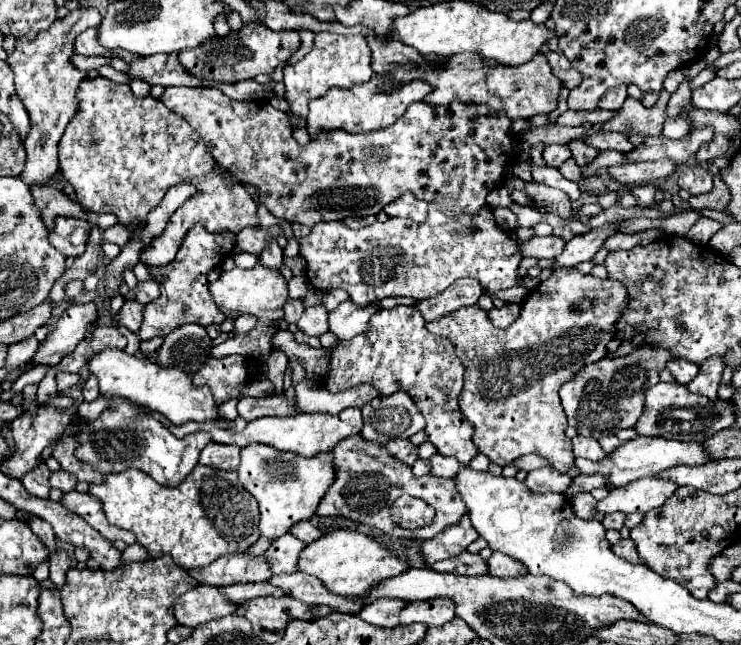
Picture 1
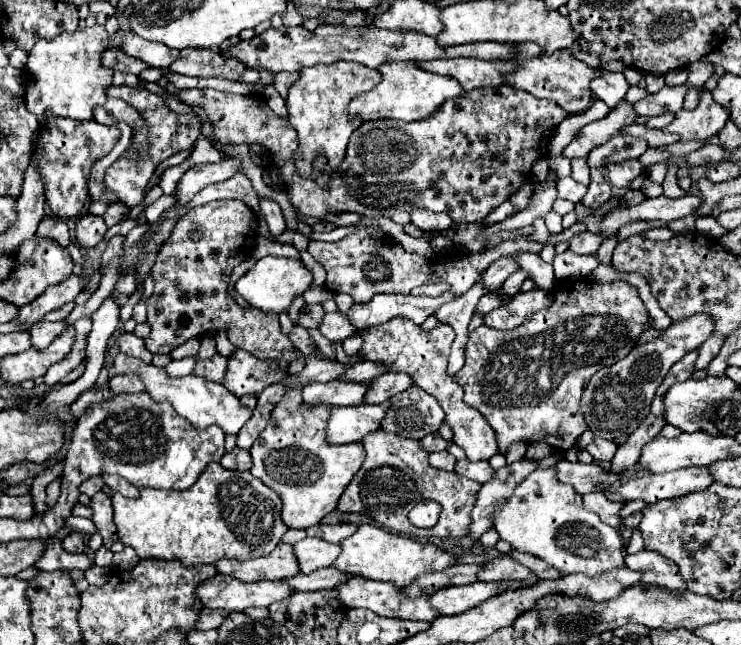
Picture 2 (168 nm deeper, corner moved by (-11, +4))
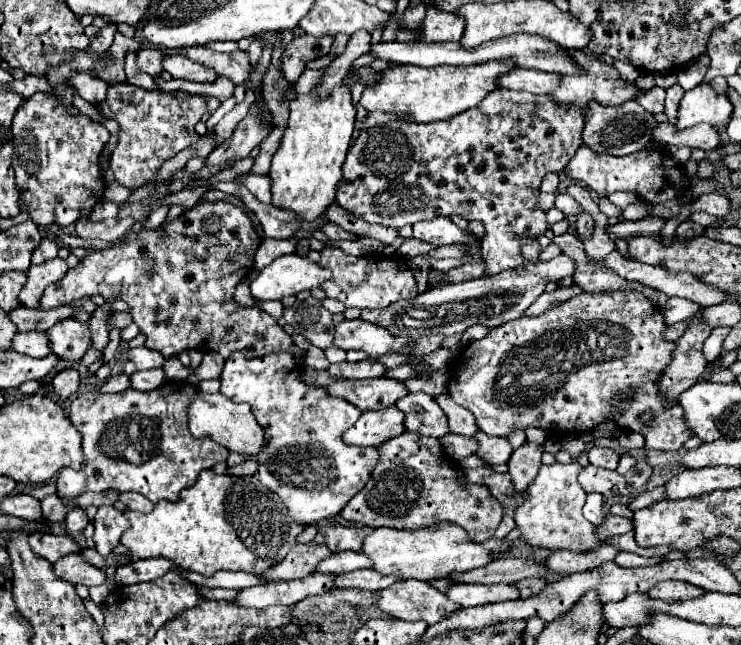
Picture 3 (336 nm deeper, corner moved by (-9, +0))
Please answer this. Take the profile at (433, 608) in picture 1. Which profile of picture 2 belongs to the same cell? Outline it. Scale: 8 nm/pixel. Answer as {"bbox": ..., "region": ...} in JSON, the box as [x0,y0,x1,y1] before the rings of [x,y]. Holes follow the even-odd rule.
{"bbox":[430,582,500,616],"region":[[[474,582],[474,584],[466,584],[466,586],[458,586],[458,588],[456,586],[442,588],[442,590],[434,592],[430,598],[432,598],[432,606],[440,614],[452,616],[452,614],[460,614],[462,610],[470,610],[496,594],[500,594],[500,588],[496,584]]]}

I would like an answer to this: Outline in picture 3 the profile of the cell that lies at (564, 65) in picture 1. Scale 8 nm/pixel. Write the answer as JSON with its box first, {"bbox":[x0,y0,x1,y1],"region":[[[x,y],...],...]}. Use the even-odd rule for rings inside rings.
{"bbox":[636,86,665,114],"region":[[[654,86],[652,89],[642,92],[641,96],[636,98],[636,101],[641,99],[641,106],[653,114],[658,114],[664,112],[665,97],[665,89]]]}

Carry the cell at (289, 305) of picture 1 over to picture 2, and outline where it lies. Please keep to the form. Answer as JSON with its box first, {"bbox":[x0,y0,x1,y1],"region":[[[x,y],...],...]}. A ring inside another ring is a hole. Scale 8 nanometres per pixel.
{"bbox":[296,304,324,328],"region":[[[312,304],[312,306],[304,306],[298,314],[296,324],[304,326],[304,328],[320,328],[320,322],[324,318],[324,310],[320,304]]]}

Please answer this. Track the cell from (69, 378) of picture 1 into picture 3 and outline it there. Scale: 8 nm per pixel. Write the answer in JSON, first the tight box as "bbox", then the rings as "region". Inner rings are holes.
{"bbox":[52,368,80,398],"region":[[[72,368],[62,370],[62,372],[58,372],[58,374],[54,376],[52,384],[54,384],[54,390],[56,390],[56,394],[58,394],[60,398],[70,398],[70,396],[74,396],[74,394],[78,392],[80,372],[78,372],[78,370],[72,370]]]}

